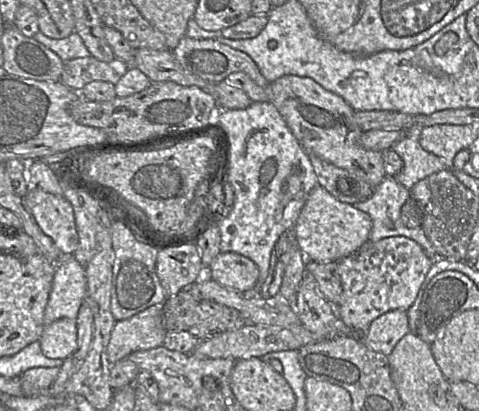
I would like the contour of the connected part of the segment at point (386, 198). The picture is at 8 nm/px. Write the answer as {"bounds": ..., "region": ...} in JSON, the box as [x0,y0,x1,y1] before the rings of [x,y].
{"bounds":[355,176,437,259],"region":[[[386,176],[375,188],[373,195],[366,201],[355,205],[368,214],[373,221],[370,241],[388,237],[405,237],[422,247],[431,258],[436,259],[437,252],[425,235],[422,227],[407,228],[400,224],[399,216],[402,206],[411,198],[411,190],[400,184],[395,177]]]}

